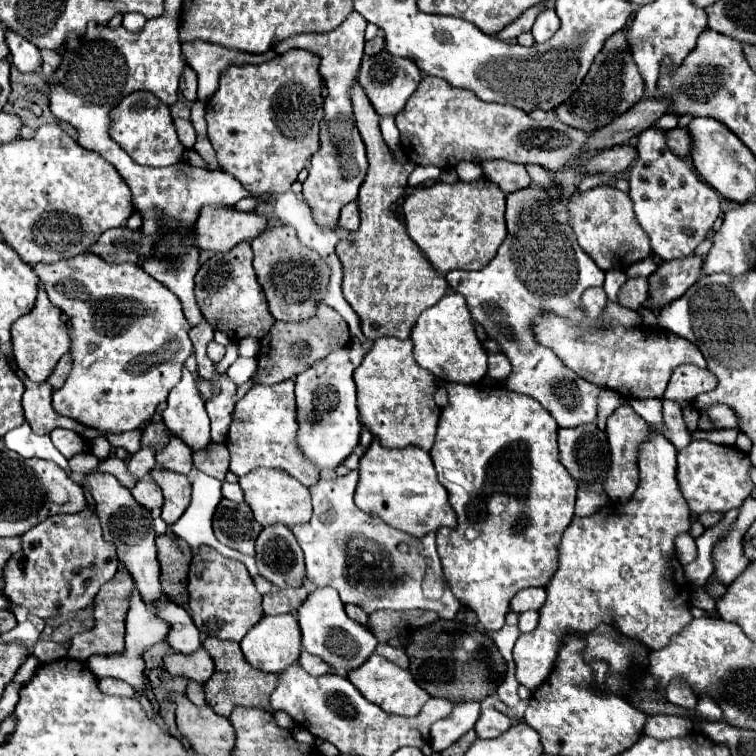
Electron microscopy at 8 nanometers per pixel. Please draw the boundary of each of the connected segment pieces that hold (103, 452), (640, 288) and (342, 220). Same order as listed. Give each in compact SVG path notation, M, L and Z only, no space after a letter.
M95 438L95 440L91 442L91 452L93 452L99 460L107 458L107 456L109 456L109 450L111 450L111 446L109 446L107 440L103 440L103 438Z
M629 278L619 290L619 302L631 310L639 310L649 298L649 278Z
M351 202L351 204L343 206L343 212L339 216L339 228L349 230L349 232L359 228L359 208L357 208L357 202Z

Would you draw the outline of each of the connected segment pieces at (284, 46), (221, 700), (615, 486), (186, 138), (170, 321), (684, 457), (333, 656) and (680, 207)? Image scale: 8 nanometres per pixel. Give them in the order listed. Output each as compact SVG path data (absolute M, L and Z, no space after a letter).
M295 34L295 36L289 36L289 38L281 40L279 44L275 44L273 50L277 54L283 54L289 48L303 48L303 50L309 50L309 52L317 54L317 36L315 34Z
M205 638L203 642L203 648L209 652L209 656L213 658L215 662L215 672L213 676L205 682L203 690L205 690L205 698L207 698L207 704L221 716L229 716L231 710L235 706L245 706L245 708L263 708L267 712L271 712L271 706L269 706L269 696L271 692L275 690L275 686L279 684L279 676L277 674L271 674L271 672L263 672L263 670L257 670L253 668L237 642L225 642L225 640L219 640L219 638Z
M623 404L615 408L615 412L607 418L607 438L609 438L609 450L611 450L611 470L607 480L603 482L603 490L613 502L627 502L639 482L639 468L637 468L637 448L643 440L649 436L649 424L629 406Z
M175 120L175 128L177 128L177 134L179 134L181 144L183 144L187 150L191 150L193 144L195 144L195 138L197 138L193 124L191 124L189 120Z
M83 252L53 264L37 264L33 270L51 304L69 318L71 328L73 368L61 390L53 392L53 408L63 416L71 416L85 426L97 428L99 432L125 432L143 426L181 380L183 362L193 352L189 340L191 324L183 316L179 298L137 264L109 264L93 252Z
M693 440L687 448L677 452L677 482L679 490L695 514L721 512L739 508L753 492L753 480L749 470L753 468L749 456L735 446L719 446L707 440Z
M317 588L309 594L309 598L299 606L299 626L303 634L303 648L325 660L339 676L347 676L351 670L357 670L379 644L371 630L345 614L343 602L333 588Z
M651 126L639 134L639 156L629 174L629 196L635 206L635 218L647 232L653 252L661 260L675 260L693 254L693 250L705 240L713 222L719 218L719 196L703 182L685 160L675 156L665 140L667 130Z

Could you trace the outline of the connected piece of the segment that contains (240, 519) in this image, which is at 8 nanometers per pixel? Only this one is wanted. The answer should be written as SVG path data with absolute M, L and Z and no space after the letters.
M223 498L213 516L213 530L219 542L255 556L255 540L261 532L261 524L253 518L247 502L231 502Z

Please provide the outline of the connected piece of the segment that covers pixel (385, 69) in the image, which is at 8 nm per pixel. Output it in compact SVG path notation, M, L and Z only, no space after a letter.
M385 50L375 56L365 56L361 62L359 74L357 74L357 82L365 88L369 100L379 116L397 116L397 112L403 110L409 96L417 90L421 78L423 78L423 74L415 62L411 62L407 58L391 56Z

